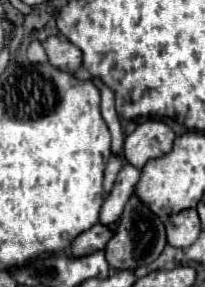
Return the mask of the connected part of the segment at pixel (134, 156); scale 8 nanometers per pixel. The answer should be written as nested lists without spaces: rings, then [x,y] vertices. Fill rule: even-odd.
[[[146,121],[136,127],[124,141],[124,157],[136,169],[142,169],[150,159],[164,157],[172,151],[174,131],[164,121]]]

